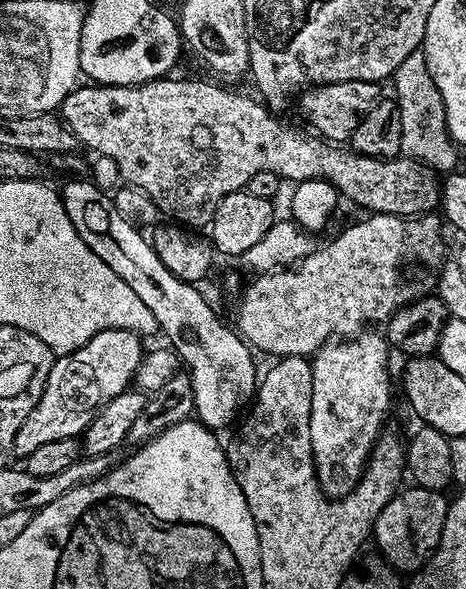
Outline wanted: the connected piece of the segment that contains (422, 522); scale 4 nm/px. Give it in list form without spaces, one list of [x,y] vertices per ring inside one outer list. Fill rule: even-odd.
[[[408,485],[389,501],[382,513],[378,513],[374,543],[380,546],[381,553],[385,555],[381,556],[393,568],[401,567],[407,573],[412,573],[428,562],[428,556],[436,550],[442,537],[442,525],[449,505],[449,500],[444,498],[441,492]]]

